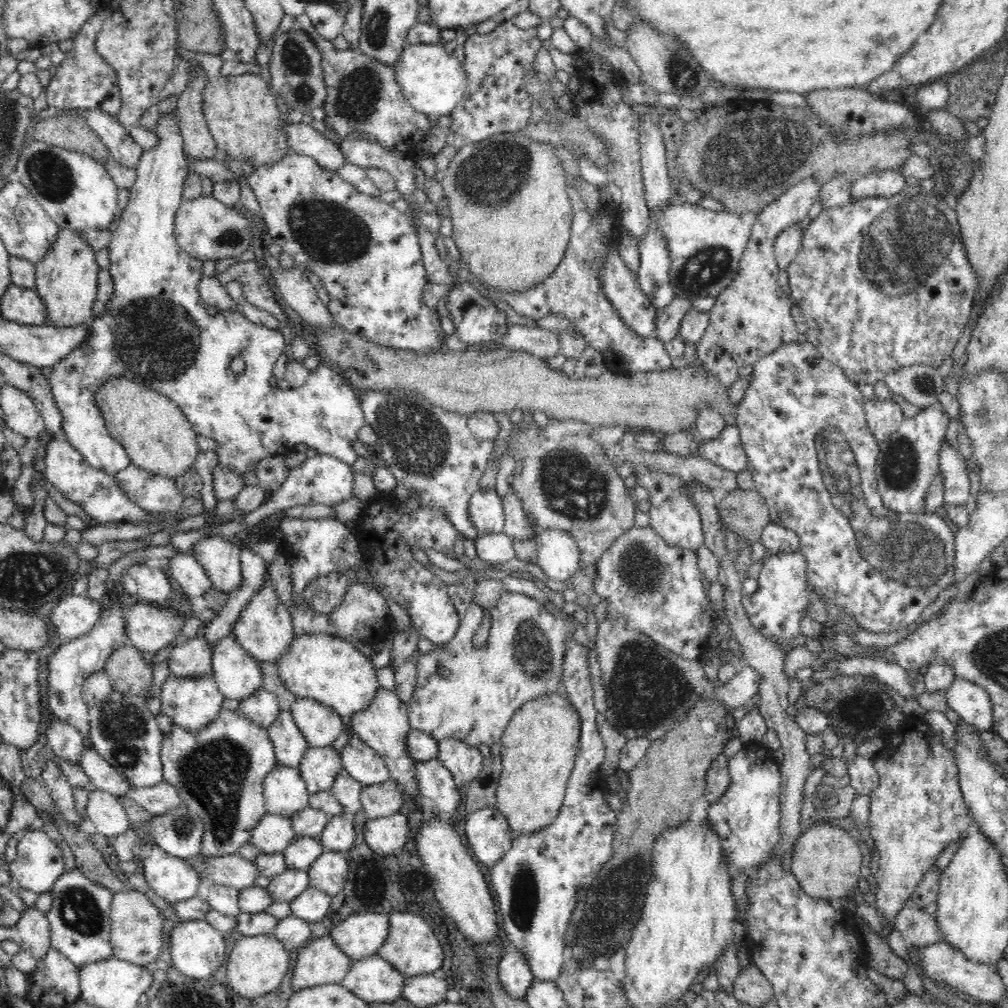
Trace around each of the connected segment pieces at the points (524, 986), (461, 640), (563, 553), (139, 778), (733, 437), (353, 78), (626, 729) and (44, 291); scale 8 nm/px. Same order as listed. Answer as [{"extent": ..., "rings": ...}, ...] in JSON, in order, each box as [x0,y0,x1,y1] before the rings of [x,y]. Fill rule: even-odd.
[{"extent":[498,946,535,998],"rings":[[[513,946],[507,947],[498,967],[498,978],[501,988],[510,998],[525,998],[529,986],[535,979],[527,963],[527,958]]]},{"extent":[407,592,575,748],"rings":[[[504,592],[498,603],[490,611],[473,603],[460,620],[458,632],[441,649],[434,652],[434,661],[438,666],[448,670],[448,676],[442,677],[434,668],[433,662],[426,655],[419,653],[418,678],[412,698],[407,705],[408,719],[412,729],[429,734],[437,743],[444,738],[457,738],[472,748],[492,746],[501,742],[513,714],[538,696],[546,692],[561,692],[561,680],[564,673],[567,641],[575,631],[572,624],[564,616],[549,614],[544,604],[526,594]],[[490,613],[490,632],[486,646],[474,648],[472,638],[486,614]]]},{"extent":[535,529,581,582],"rings":[[[543,529],[535,543],[537,564],[548,579],[566,582],[578,572],[581,552],[572,535],[560,529]]]},{"extent":[89,690,164,787],"rings":[[[114,690],[104,700],[91,705],[89,708],[90,740],[97,753],[104,758],[110,766],[114,767],[134,787],[156,786],[164,781],[163,764],[161,759],[161,746],[163,732],[156,722],[155,715],[150,712],[144,696],[132,693],[119,693]]]},{"extent":[699,424,747,472],"rings":[[[726,424],[716,438],[699,444],[699,452],[706,460],[724,467],[726,470],[740,472],[747,468],[746,453],[740,442],[739,428]]]},{"extent":[291,13,431,159],"rings":[[[303,13],[291,26],[302,29],[320,49],[321,65],[326,83],[325,124],[334,130],[340,142],[347,139],[366,139],[380,143],[388,152],[419,159],[419,149],[431,128],[428,115],[414,111],[401,93],[395,68],[376,61],[358,49],[336,50],[333,41],[318,34],[314,25]]]},{"extent":[595,617,715,740],"rings":[[[608,617],[598,626],[595,639],[597,659],[600,662],[602,674],[600,680],[606,692],[607,710],[602,720],[622,733],[626,740],[647,738],[651,730],[658,727],[668,730],[686,719],[688,710],[701,698],[701,695],[715,685],[704,672],[704,664],[699,661],[688,661],[675,656],[666,648],[660,647],[648,636],[628,630],[626,621],[620,617]]]},{"extent":[35,229,98,328],"rings":[[[61,229],[45,258],[36,262],[35,291],[45,304],[48,326],[68,328],[92,320],[92,305],[97,297],[98,264],[94,249],[78,229]]]}]

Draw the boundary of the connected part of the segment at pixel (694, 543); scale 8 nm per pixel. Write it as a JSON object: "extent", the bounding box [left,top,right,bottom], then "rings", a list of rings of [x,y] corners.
{"extent":[633,464,705,551],"rings":[[[643,464],[634,468],[633,475],[636,476],[637,484],[646,488],[649,492],[649,500],[651,502],[649,525],[652,529],[669,545],[679,546],[692,551],[698,550],[705,539],[701,523],[702,519],[699,510],[682,493],[684,486],[689,489],[683,483],[683,480],[659,470],[651,470],[651,468]]]}

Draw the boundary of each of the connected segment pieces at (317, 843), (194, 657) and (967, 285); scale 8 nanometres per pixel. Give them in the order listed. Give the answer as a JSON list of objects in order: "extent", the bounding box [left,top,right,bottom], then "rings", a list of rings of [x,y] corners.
[{"extent":[283,836,324,872],"rings":[[[300,836],[289,842],[283,853],[288,869],[307,872],[324,850],[320,838]]]},{"extent":[168,636,212,677],"rings":[[[195,636],[173,646],[168,665],[172,675],[177,677],[212,675],[212,652],[203,636]]]},{"extent":[787,191,981,387],"rings":[[[937,191],[929,192],[927,195],[908,196],[898,193],[890,198],[860,198],[849,201],[844,206],[823,208],[803,232],[802,247],[796,259],[788,266],[787,273],[791,297],[795,300],[794,304],[804,313],[808,325],[807,340],[816,346],[825,359],[838,365],[854,383],[873,387],[885,380],[888,373],[902,367],[930,365],[938,368],[952,354],[958,338],[962,336],[964,326],[969,322],[970,312],[973,310],[975,292],[981,287],[964,251],[956,210],[948,206]]]}]

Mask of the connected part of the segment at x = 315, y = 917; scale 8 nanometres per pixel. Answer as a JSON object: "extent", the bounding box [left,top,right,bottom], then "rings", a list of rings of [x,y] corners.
{"extent":[290,887,331,922],"rings":[[[308,887],[290,903],[292,915],[308,922],[322,920],[330,908],[331,896],[316,888]]]}

